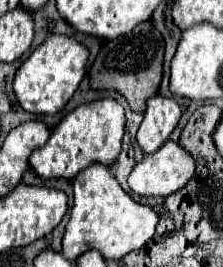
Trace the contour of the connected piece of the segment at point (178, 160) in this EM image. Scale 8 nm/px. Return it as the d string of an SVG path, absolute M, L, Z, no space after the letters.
M167 140L155 154L135 164L129 176L129 188L139 196L169 196L181 190L193 176L195 162L191 154Z

